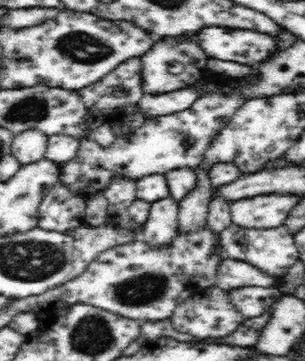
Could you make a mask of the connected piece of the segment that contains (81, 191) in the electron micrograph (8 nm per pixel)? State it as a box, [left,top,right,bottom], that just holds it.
[58,94,243,201]

